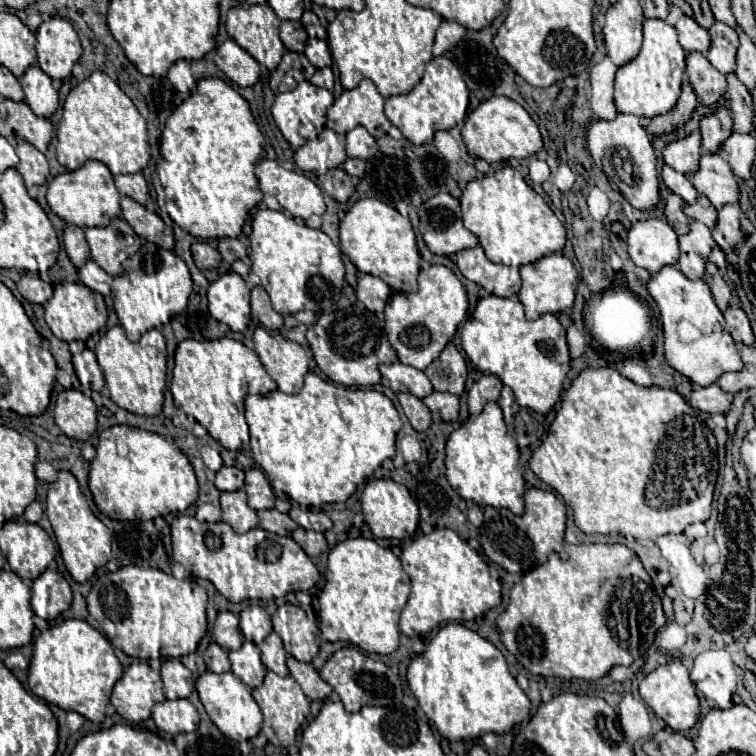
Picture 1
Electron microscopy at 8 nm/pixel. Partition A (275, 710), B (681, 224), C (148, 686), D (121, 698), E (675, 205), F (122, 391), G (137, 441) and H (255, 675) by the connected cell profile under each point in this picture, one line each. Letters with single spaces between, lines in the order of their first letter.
A
B E
C D
F
G
H

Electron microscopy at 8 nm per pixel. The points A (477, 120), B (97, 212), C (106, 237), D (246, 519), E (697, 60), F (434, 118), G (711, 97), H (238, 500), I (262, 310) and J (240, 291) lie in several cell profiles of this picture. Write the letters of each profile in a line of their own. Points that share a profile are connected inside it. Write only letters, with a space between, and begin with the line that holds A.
A
B
C
D H
E G
F
I
J

